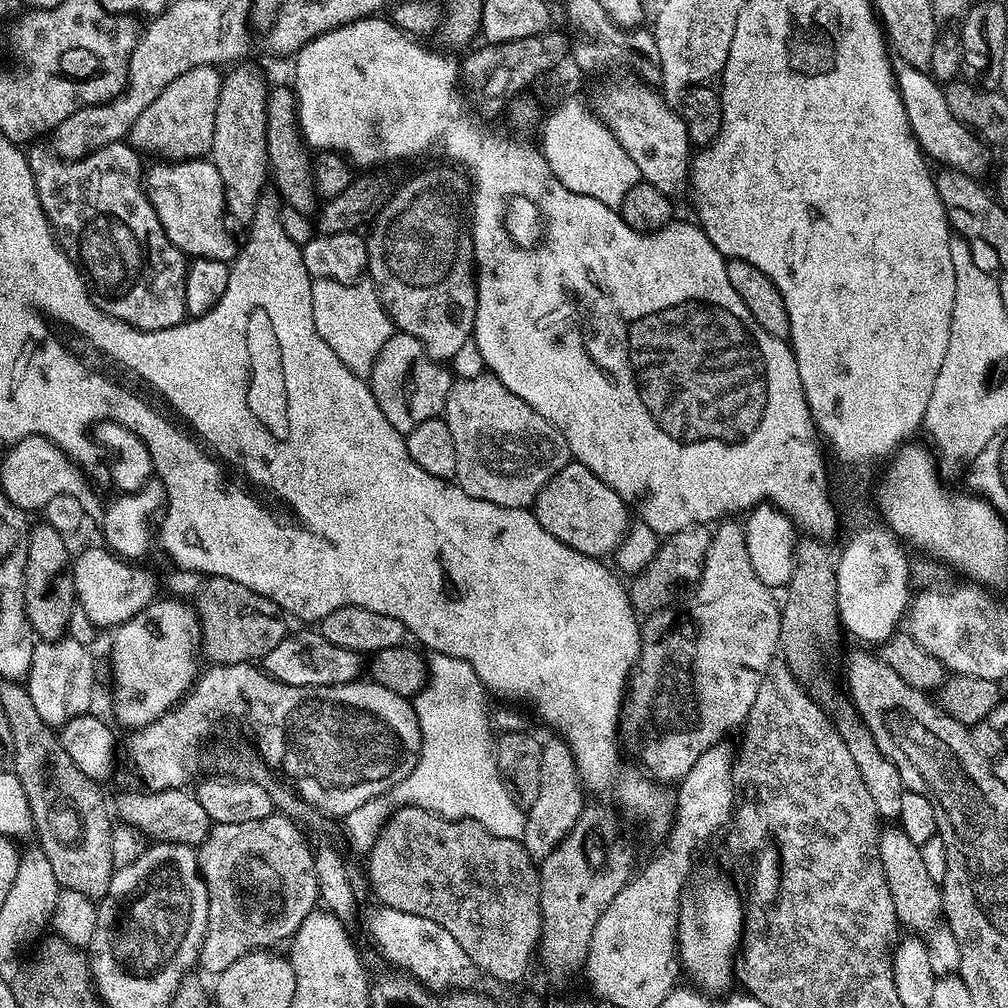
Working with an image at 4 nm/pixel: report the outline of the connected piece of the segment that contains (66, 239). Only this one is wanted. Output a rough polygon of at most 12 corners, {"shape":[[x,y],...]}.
{"shape":[[27,149],[96,305],[144,332],[188,316],[189,261],[141,153]]}

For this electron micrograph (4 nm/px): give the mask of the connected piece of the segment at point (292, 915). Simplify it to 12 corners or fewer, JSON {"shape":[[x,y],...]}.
{"shape":[[212,864],[198,964],[219,974],[291,939],[315,864]]}

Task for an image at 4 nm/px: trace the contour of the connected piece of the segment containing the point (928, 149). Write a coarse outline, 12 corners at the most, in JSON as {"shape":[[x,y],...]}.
{"shape":[[892,60],[908,124],[940,166],[973,178],[989,149],[935,77]]}

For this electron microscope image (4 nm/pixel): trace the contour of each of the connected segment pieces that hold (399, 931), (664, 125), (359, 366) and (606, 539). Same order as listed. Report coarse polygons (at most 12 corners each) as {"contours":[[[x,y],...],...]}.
{"contours":[[[365,914],[373,946],[436,994],[473,987],[466,950],[430,918]],[[640,82],[598,114],[641,181],[686,192],[694,144],[681,113]],[[313,279],[314,326],[371,377],[394,331],[375,287]],[[570,462],[536,495],[544,529],[608,558],[630,509],[586,465]]]}

